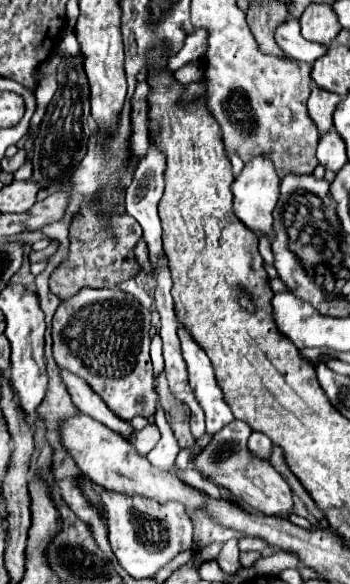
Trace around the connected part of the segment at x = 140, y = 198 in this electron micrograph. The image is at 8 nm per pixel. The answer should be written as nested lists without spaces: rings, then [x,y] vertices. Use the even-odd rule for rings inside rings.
[[[150,145],[148,155],[140,161],[138,169],[134,171],[134,179],[132,179],[130,187],[126,189],[126,199],[124,199],[126,213],[132,215],[144,231],[144,241],[148,247],[148,257],[150,257],[152,269],[156,269],[160,265],[160,261],[166,259],[164,247],[162,247],[162,227],[160,227],[160,217],[158,217],[158,201],[160,201],[162,191],[164,191],[164,175],[162,175],[164,163],[166,163],[164,155],[160,151],[156,151],[154,145]]]

